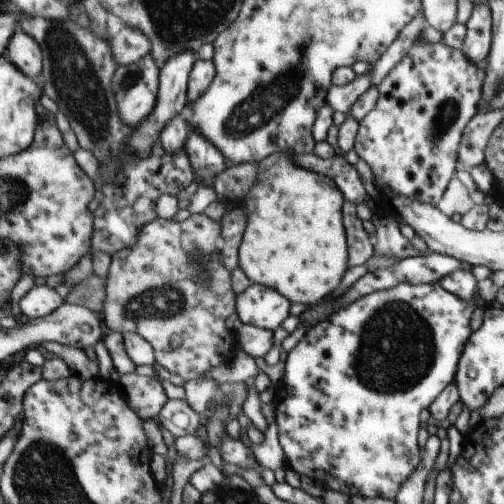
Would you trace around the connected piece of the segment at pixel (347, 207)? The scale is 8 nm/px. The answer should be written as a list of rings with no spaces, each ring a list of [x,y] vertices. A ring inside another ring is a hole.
[[[342,202],[342,225],[345,231],[349,260],[347,266],[359,266],[372,255],[372,240],[361,227],[361,219],[355,215],[356,204]]]

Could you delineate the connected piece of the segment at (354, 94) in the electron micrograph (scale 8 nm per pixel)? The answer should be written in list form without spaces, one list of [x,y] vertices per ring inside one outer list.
[[[368,70],[364,74],[357,75],[351,82],[343,86],[331,85],[331,88],[328,89],[325,103],[330,104],[332,112],[342,112],[345,115],[354,103],[354,100],[359,98],[371,84],[370,72]]]

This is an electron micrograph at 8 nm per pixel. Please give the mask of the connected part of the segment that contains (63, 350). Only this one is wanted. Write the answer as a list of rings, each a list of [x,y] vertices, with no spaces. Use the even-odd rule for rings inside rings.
[[[39,342],[37,346],[45,348],[60,358],[70,370],[71,375],[79,377],[81,380],[89,380],[97,376],[97,364],[91,362],[81,349],[60,345],[58,342]]]

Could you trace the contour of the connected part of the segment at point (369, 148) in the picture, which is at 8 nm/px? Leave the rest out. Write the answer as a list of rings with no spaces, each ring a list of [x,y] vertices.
[[[417,38],[406,50],[405,56],[395,66],[391,67],[391,70],[385,75],[385,78],[376,86],[378,88],[378,99],[375,101],[374,107],[358,122],[358,131],[356,132],[352,149],[358,158],[361,158],[369,166],[375,184],[379,188],[383,186],[385,192],[411,197],[422,203],[432,204],[435,207],[437,202],[441,200],[442,192],[445,192],[447,182],[449,182],[449,178],[453,174],[455,150],[458,149],[457,144],[460,144],[459,136],[461,136],[461,130],[464,130],[463,126],[467,126],[468,122],[474,117],[473,114],[477,112],[475,106],[477,106],[477,100],[480,100],[482,96],[482,85],[484,82],[484,70],[469,64],[461,50],[450,49],[440,42],[433,44],[421,43],[420,39]]]

